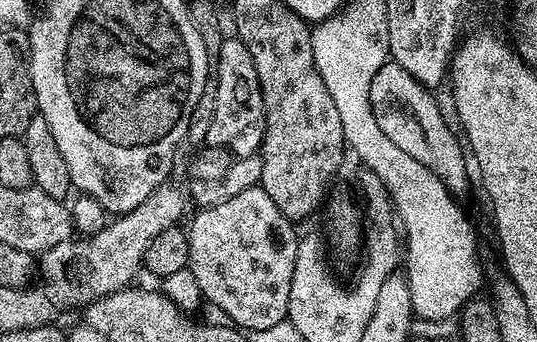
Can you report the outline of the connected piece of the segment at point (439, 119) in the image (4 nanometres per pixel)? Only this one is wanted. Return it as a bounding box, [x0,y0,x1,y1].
[370,62,469,198]

